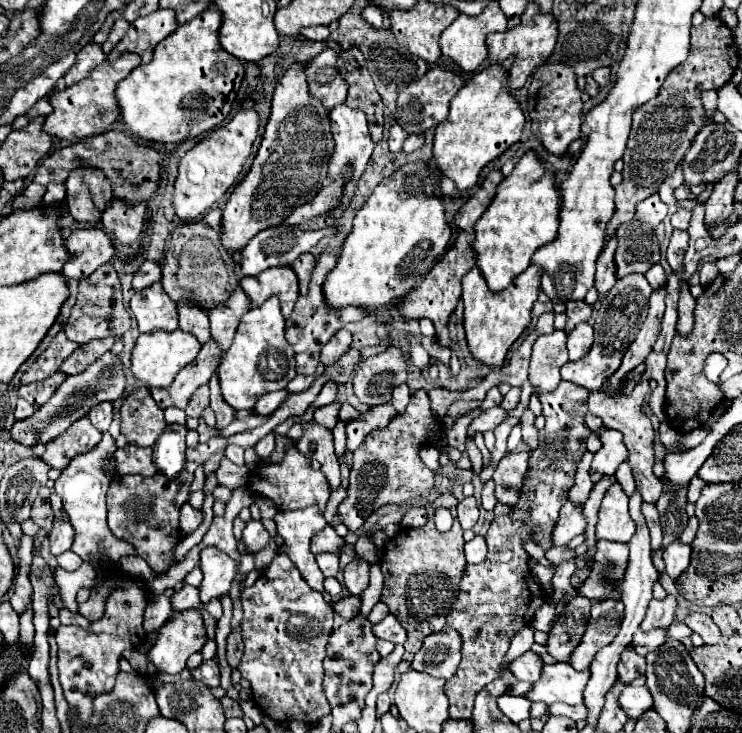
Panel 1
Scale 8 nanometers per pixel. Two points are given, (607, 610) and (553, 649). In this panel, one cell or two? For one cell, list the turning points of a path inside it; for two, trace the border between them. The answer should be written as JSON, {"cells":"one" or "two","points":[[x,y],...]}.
{"cells":"two","points":[[568,661],[571,660],[572,652],[579,646],[580,640],[586,631],[592,602]]}

